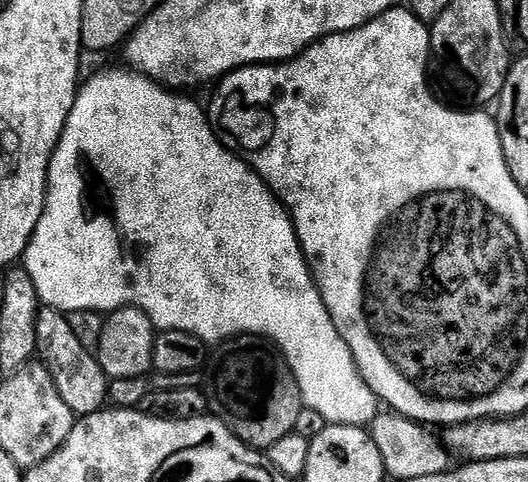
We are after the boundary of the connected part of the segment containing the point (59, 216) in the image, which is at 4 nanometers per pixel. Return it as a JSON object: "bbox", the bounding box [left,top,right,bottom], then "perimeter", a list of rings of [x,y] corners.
{"bbox":[23,66,337,356],"perimeter":[[[125,66],[105,68],[88,80],[89,77],[80,85],[75,106],[67,118],[57,149],[53,152],[49,163],[49,189],[45,195],[45,213],[43,218],[39,218],[39,226],[35,226],[35,234],[23,257],[25,273],[29,275],[31,282],[35,282],[38,301],[46,308],[66,314],[108,314],[121,308],[138,308],[147,314],[147,318],[151,318],[154,329],[163,332],[183,330],[187,334],[195,334],[195,338],[204,340],[209,346],[217,343],[220,345],[230,338],[248,334],[250,337],[264,338],[272,342],[282,356],[293,356],[293,352],[305,352],[305,348],[297,344],[305,328],[313,328],[313,332],[334,332],[337,328],[333,325],[333,319],[329,316],[317,283],[309,273],[309,264],[305,261],[289,211],[261,181],[258,172],[253,171],[230,148],[222,146],[220,138],[213,131],[213,125],[209,123],[206,109],[200,108],[193,100],[180,100],[179,97],[172,96],[168,87]]]}

